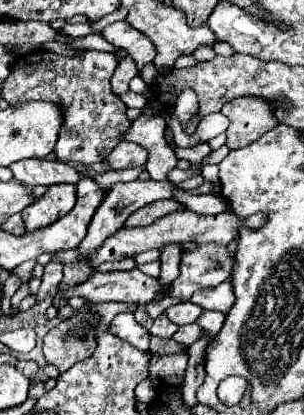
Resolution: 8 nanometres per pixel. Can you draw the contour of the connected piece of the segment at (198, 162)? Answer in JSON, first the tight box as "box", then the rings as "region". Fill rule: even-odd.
{"box":[173,143,210,169],"region":[[[199,143],[191,148],[175,147],[173,149],[177,159],[185,159],[191,162],[191,166],[201,169],[203,159],[209,154],[210,146],[208,143]]]}

